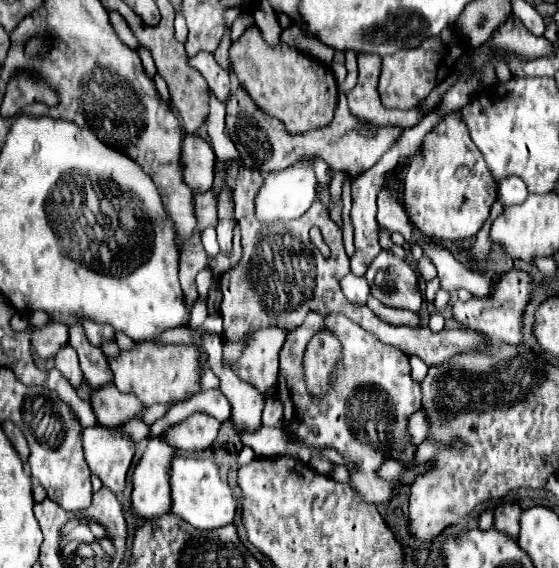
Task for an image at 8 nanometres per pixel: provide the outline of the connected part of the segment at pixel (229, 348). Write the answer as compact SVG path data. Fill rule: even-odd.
M249 335L245 339L241 339L239 343L225 343L225 347L223 347L223 359L225 359L225 363L237 361L241 357L241 351L247 345L247 341L249 341Z

